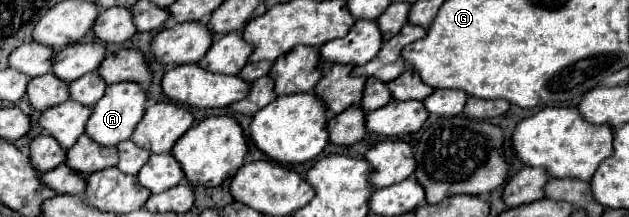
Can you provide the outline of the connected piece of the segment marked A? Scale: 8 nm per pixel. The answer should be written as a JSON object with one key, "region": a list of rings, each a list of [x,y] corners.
{"region":[[[120,82],[106,86],[104,98],[92,106],[92,116],[88,118],[84,134],[90,140],[96,140],[96,144],[100,146],[116,146],[118,142],[128,140],[144,114],[144,102],[146,102],[146,92],[136,82]]]}

